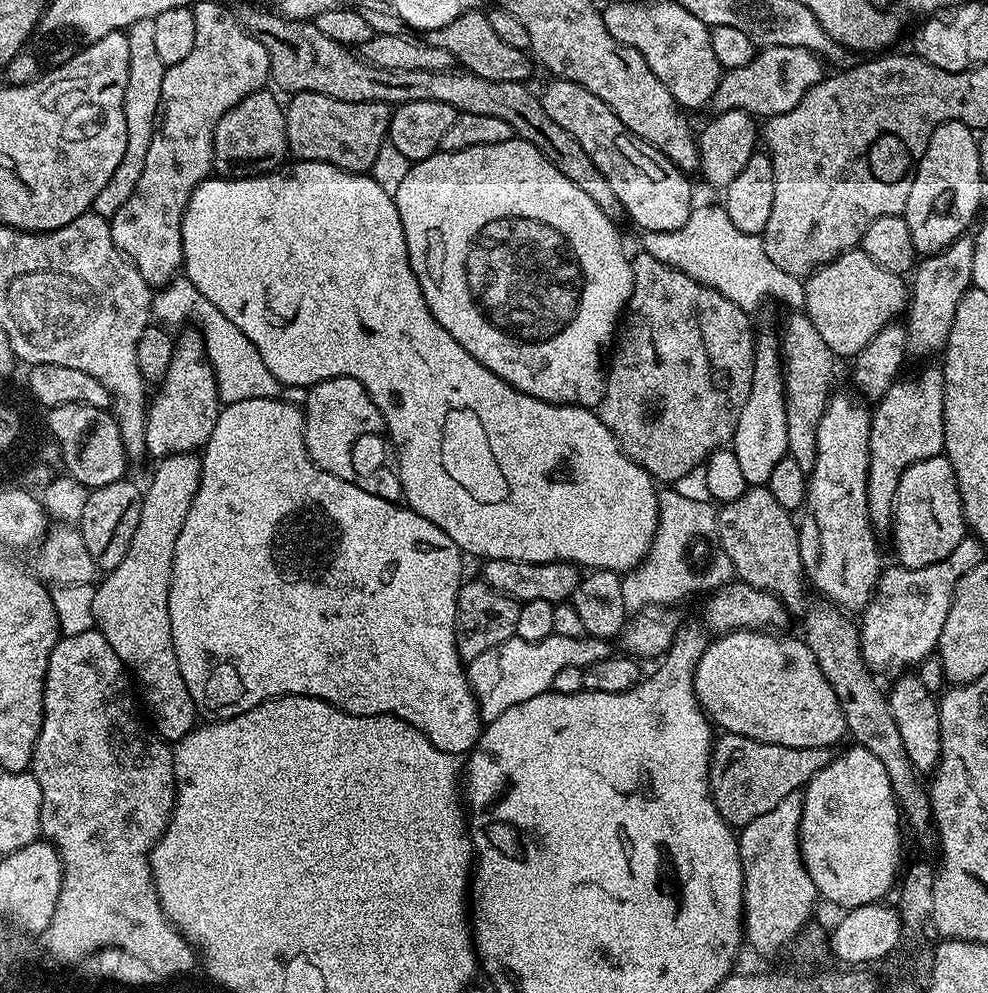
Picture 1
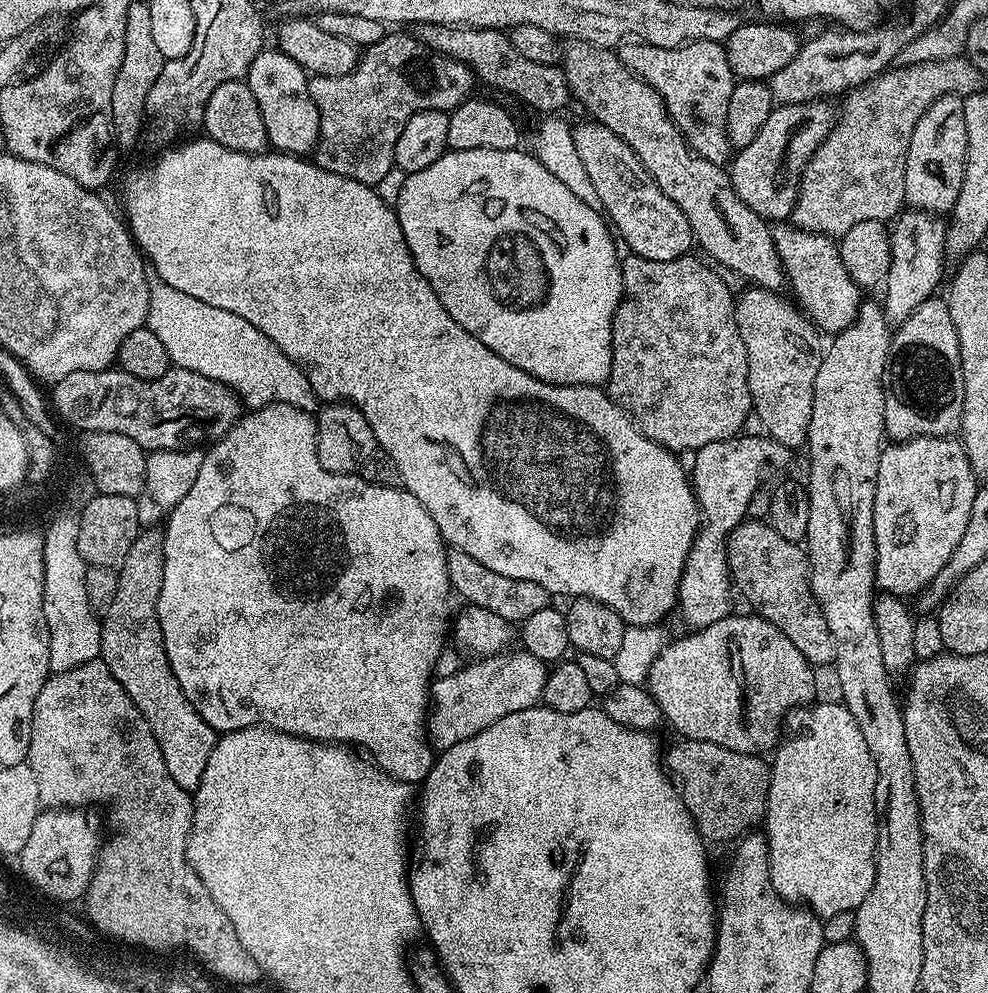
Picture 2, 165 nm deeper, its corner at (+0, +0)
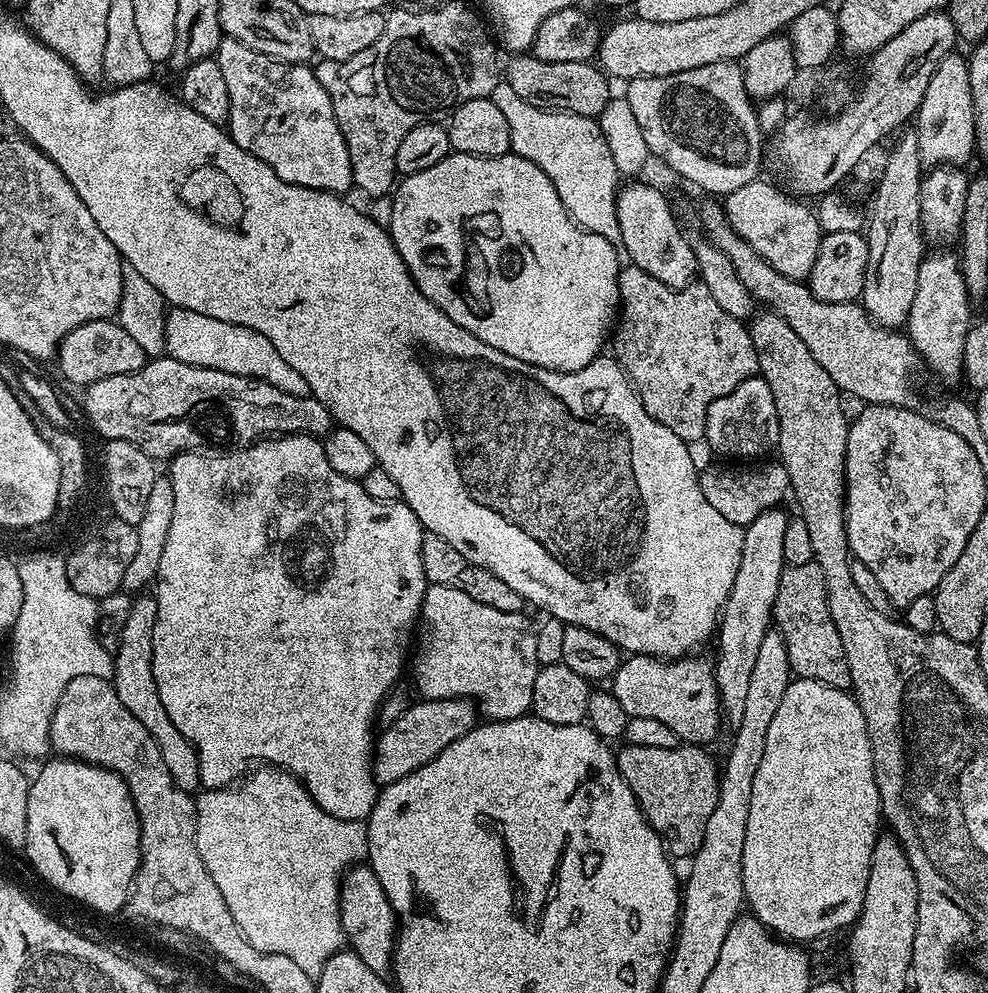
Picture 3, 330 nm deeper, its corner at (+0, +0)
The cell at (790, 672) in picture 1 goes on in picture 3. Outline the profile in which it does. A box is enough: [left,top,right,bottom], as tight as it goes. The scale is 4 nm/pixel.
[610,654,722,746]

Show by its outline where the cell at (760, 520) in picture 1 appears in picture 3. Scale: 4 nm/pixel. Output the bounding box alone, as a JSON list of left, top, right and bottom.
[772,563,851,689]

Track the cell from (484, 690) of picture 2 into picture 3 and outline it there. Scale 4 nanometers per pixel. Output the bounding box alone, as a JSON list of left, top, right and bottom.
[372,698,478,785]

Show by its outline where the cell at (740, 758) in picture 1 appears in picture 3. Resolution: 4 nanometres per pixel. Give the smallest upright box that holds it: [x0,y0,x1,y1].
[616,743,721,858]

